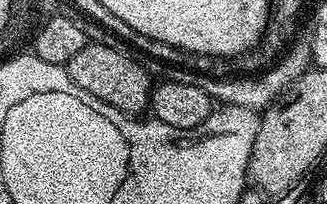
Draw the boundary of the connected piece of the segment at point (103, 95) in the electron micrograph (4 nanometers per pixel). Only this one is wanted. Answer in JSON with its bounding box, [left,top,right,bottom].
[66,43,153,118]

